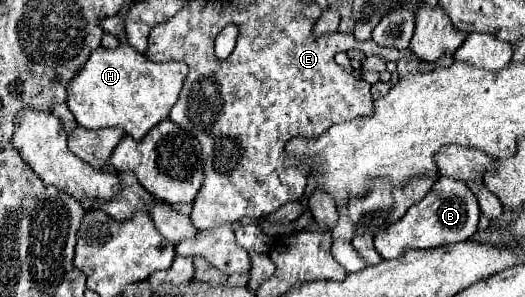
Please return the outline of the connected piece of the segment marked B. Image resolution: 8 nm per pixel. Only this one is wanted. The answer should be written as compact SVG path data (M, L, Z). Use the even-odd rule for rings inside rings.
M441 176L435 186L427 192L427 196L413 204L401 220L385 228L383 232L375 234L375 250L383 258L399 258L409 248L439 248L439 246L451 246L457 242L469 240L477 230L479 220L479 204L473 192L467 188L463 180L457 178L445 178Z

